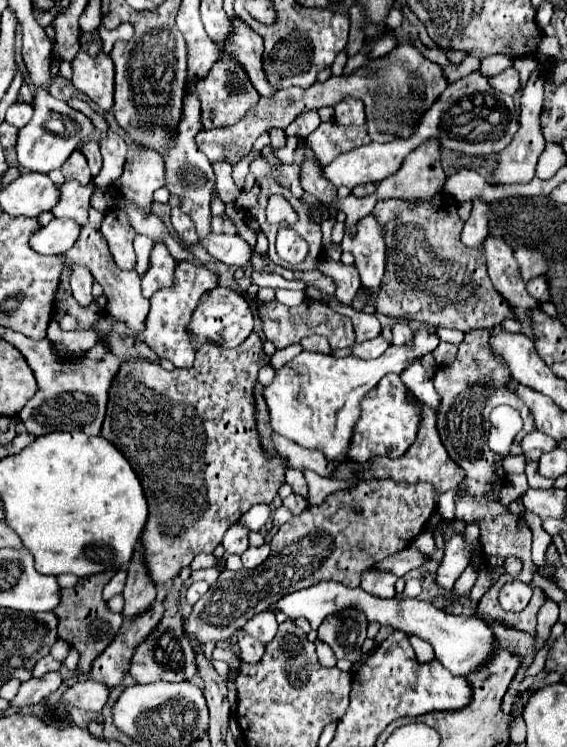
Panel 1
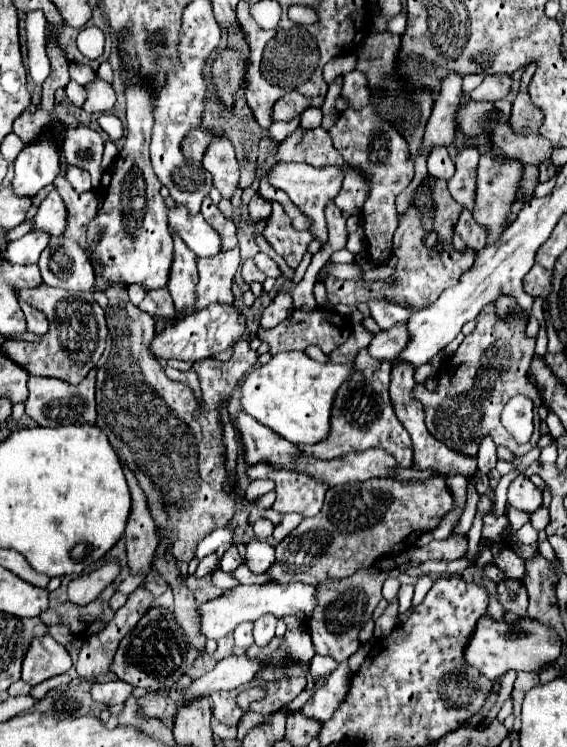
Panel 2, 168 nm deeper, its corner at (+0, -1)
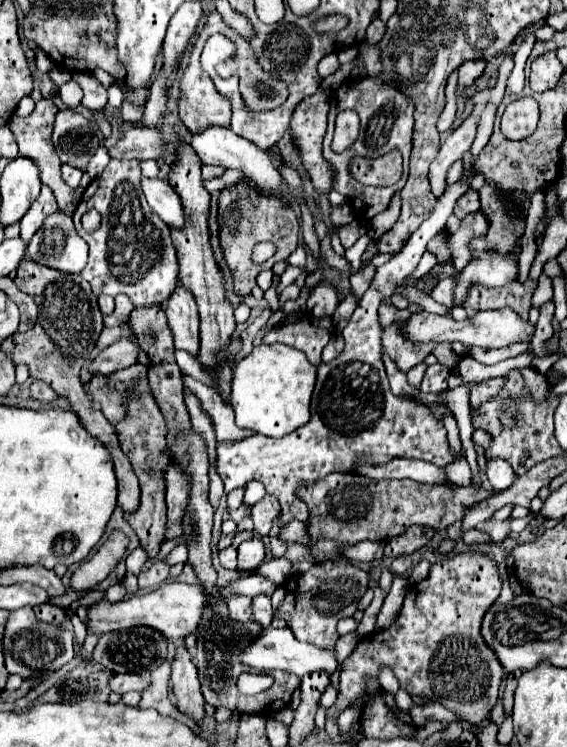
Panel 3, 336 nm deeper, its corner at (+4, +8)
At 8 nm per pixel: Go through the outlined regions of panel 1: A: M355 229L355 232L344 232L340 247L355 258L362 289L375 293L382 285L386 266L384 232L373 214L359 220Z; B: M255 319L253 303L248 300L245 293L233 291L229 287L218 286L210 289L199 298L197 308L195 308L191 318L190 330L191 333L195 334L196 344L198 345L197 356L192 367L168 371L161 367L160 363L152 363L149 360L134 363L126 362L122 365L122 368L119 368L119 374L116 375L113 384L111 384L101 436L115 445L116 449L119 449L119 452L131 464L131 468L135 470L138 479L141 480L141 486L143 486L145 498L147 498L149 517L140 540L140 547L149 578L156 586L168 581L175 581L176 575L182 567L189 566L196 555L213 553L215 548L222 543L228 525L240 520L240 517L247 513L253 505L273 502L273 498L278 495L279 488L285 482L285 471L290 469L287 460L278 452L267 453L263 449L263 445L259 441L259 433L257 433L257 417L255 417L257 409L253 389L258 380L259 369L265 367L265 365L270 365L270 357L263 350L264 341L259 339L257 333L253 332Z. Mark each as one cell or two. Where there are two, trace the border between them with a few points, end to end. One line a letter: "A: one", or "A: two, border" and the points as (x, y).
A: one
B: two, border (252, 332), (240, 343), (232, 347), (224, 346), (209, 339), (206, 339), (198, 346)

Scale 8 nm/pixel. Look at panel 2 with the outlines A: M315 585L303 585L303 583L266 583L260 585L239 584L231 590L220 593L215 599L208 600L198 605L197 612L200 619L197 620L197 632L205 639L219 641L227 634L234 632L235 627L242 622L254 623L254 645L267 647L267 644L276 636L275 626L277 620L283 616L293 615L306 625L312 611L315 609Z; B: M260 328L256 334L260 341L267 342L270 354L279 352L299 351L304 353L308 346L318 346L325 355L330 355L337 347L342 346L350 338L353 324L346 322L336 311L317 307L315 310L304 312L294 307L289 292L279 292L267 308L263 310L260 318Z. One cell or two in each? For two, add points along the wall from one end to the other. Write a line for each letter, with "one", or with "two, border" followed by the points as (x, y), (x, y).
A: two, border (277, 619), (270, 613), (267, 613), (258, 617), (253, 622)
B: two, border (294, 307), (278, 324), (269, 329), (260, 328)

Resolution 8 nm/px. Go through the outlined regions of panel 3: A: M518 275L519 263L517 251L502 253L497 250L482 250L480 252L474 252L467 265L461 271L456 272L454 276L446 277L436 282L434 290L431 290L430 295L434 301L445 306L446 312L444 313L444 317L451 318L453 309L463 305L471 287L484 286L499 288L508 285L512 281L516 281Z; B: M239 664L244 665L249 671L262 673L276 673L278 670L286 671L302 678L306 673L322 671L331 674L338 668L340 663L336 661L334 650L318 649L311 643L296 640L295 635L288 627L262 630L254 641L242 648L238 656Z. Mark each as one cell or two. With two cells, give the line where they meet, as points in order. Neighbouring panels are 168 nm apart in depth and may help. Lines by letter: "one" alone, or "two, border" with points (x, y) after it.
A: two, border (453, 276), (452, 302), (445, 307)
B: one

